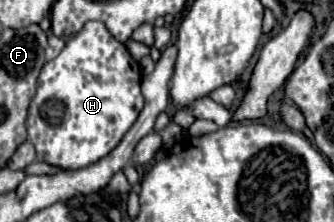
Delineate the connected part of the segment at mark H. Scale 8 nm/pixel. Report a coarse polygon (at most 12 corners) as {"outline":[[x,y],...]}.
{"outline":[[89,21],[39,73],[37,161],[83,169],[143,109],[141,67]]}

